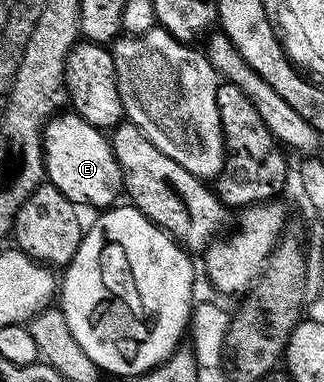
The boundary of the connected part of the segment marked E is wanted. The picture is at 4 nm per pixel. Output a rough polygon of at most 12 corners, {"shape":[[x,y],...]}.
{"shape":[[75,113],[44,125],[44,170],[68,200],[107,209],[124,178],[109,136]]}

